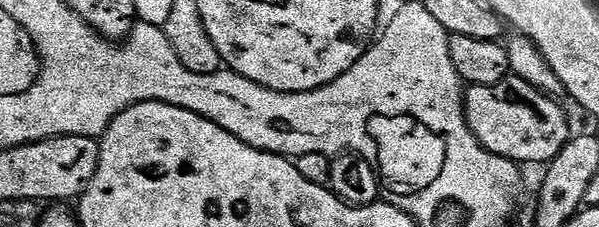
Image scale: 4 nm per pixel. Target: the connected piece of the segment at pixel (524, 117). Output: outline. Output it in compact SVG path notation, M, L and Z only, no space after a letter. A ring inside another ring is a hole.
M509 74L493 86L470 85L465 92L467 125L481 146L515 164L550 164L573 135L567 112L556 97L529 86L520 76Z

